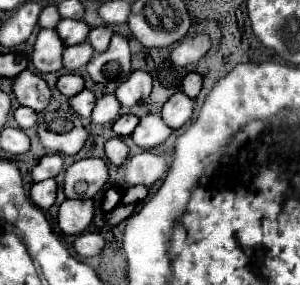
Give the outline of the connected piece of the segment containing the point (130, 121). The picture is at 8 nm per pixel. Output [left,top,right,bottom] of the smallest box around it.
[113,114,139,136]

